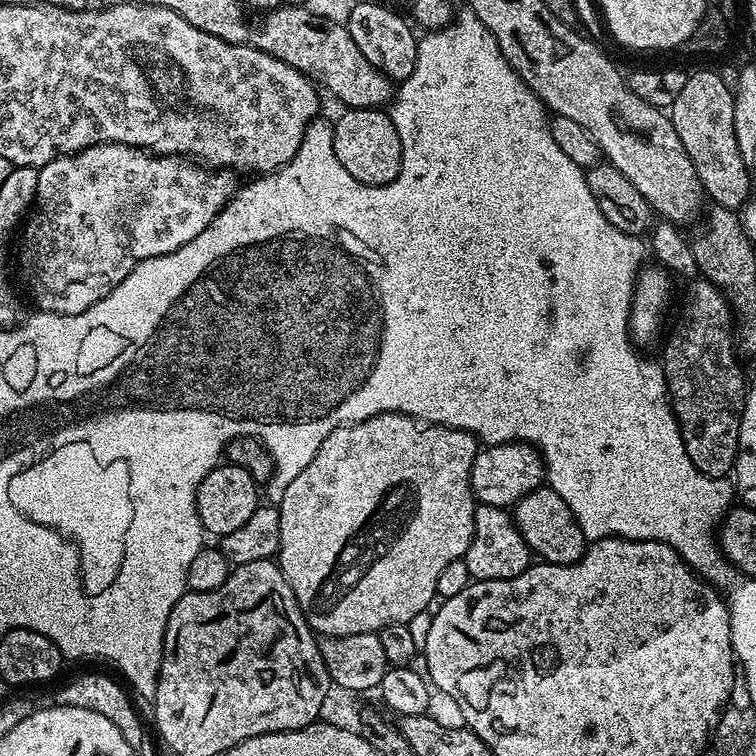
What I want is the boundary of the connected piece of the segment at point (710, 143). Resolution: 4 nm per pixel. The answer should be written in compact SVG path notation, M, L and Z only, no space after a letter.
M693 71L678 98L674 98L670 115L678 138L682 138L682 146L686 146L686 154L690 154L690 162L694 162L705 197L718 206L743 209L750 199L752 180L734 134L734 92L729 81L727 84L716 72Z

